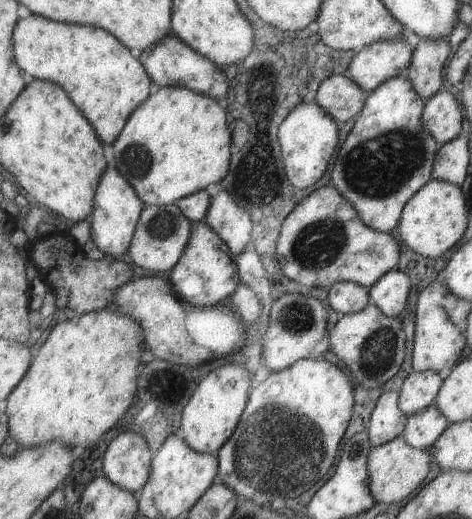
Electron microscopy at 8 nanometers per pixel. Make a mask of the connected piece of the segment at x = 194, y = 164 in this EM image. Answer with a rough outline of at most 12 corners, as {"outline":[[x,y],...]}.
{"outline":[[158,86],[111,163],[145,206],[225,177],[225,111]]}

